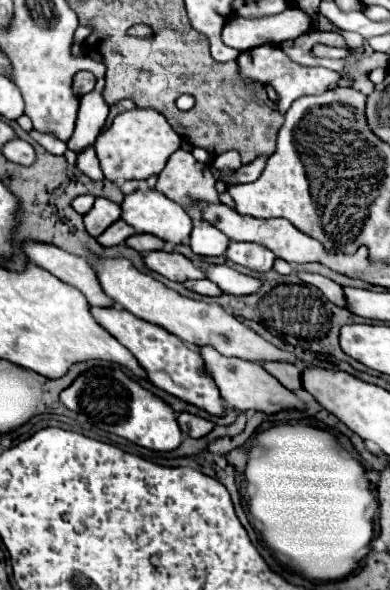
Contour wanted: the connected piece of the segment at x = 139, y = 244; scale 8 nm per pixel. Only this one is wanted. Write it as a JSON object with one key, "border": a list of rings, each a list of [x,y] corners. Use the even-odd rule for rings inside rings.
{"border":[[[134,234],[126,238],[126,246],[138,250],[138,252],[150,252],[150,250],[162,250],[164,242],[152,234]]]}

